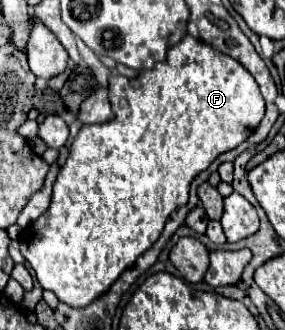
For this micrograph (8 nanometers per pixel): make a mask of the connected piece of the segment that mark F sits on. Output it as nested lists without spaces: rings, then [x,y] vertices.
[[[190,33],[168,49],[166,61],[156,63],[154,69],[142,69],[132,79],[118,73],[110,75],[108,99],[114,119],[104,125],[82,125],[70,145],[66,165],[56,177],[50,207],[18,237],[20,251],[32,265],[42,289],[54,291],[62,303],[72,307],[86,307],[106,293],[120,273],[132,267],[160,237],[170,213],[188,203],[192,179],[220,153],[238,147],[250,137],[264,117],[264,99],[252,75],[238,61],[216,53],[216,49]]]

